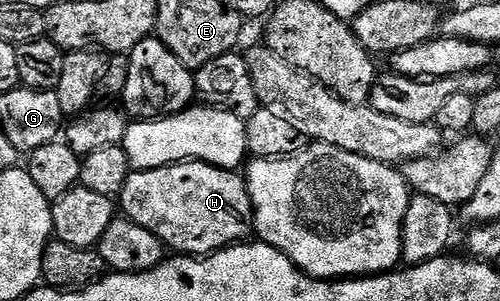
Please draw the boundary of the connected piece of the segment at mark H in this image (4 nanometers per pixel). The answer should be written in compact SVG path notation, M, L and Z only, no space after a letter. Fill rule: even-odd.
M187 160L142 172L133 170L130 171L121 191L119 208L120 211L121 208L125 211L122 212L124 219L143 226L143 230L151 230L151 234L155 234L164 242L166 249L198 258L212 256L214 252L219 252L223 248L248 241L254 231L253 203L249 197L249 185L237 175L236 171L204 164L202 160Z

